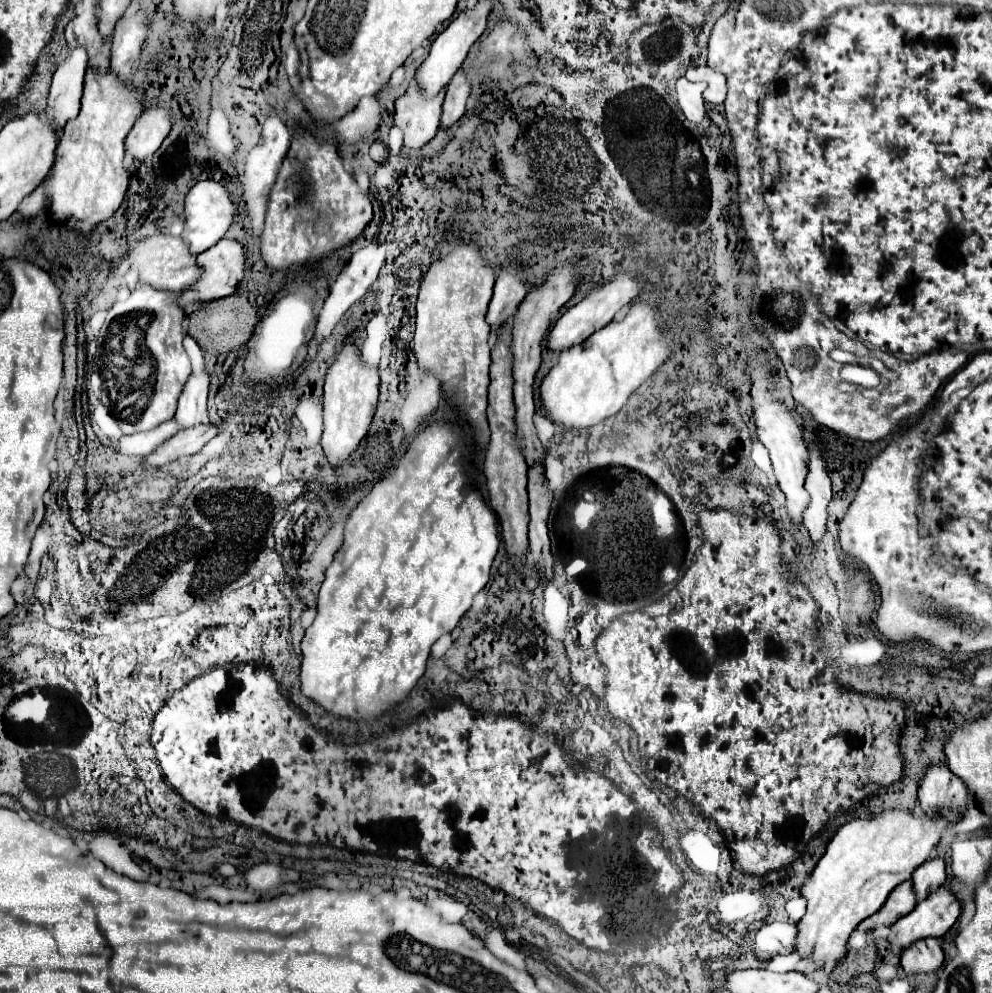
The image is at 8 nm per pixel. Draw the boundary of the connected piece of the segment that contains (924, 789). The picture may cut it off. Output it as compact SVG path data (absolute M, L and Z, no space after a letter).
M943 764L929 766L919 782L919 802L925 814L935 814L945 806L965 810L967 794L965 782Z

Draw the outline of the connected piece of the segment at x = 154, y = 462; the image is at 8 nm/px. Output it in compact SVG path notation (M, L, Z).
M199 424L199 426L191 426L187 430L177 432L173 438L169 438L163 446L159 446L155 452L151 452L145 458L145 464L149 466L163 466L167 462L173 462L181 456L189 456L199 452L215 434L219 432L219 428L215 424Z

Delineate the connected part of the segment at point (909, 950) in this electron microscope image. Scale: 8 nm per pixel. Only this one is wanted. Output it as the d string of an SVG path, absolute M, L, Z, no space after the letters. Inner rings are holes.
M937 938L917 940L911 946L903 948L903 952L901 952L901 966L907 974L935 972L943 966L943 960L945 960L945 952Z

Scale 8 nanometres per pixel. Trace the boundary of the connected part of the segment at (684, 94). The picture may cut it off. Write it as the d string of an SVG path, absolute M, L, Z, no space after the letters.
M687 78L685 80L677 80L679 106L681 106L683 114L687 116L687 120L693 122L693 124L701 124L701 120L707 116L707 112L705 112L705 100L701 96L703 90L705 90L705 86L693 84Z

